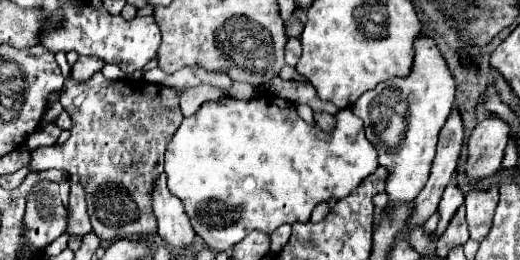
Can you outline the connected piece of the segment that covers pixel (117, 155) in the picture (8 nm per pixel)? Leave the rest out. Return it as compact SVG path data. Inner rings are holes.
M102 72L86 82L66 78L60 104L74 120L72 136L64 146L48 146L32 152L30 170L58 168L76 172L86 188L92 230L102 240L132 234L154 236L158 224L152 212L152 190L164 172L166 142L182 122L178 88L158 86L144 80L108 80Z

